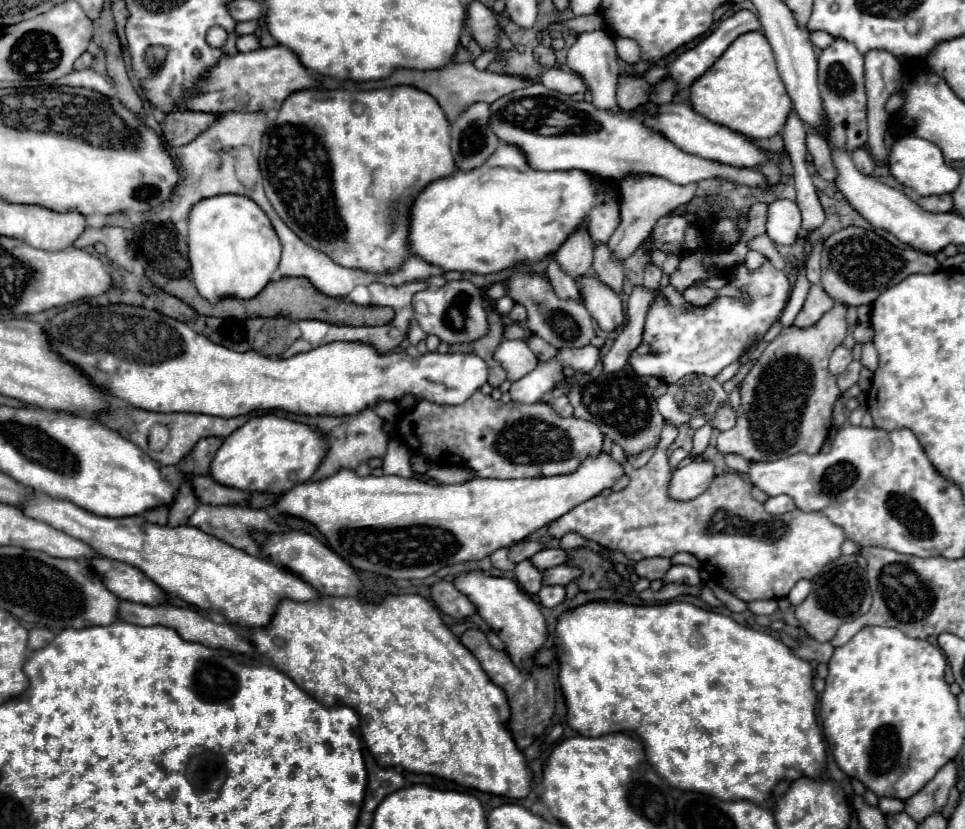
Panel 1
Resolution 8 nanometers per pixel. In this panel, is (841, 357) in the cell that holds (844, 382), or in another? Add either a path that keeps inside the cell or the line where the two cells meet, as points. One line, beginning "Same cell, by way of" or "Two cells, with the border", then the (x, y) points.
Two cells, with the border (837, 377), (842, 372), (844, 372), (844, 370), (846, 370), (846, 368), (853, 362), (853, 359), (855, 357)

